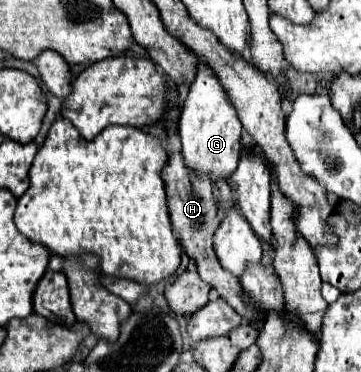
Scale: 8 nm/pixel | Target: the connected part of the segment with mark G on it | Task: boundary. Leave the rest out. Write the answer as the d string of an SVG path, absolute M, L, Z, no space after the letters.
M202 60L198 66L198 76L192 82L188 96L182 106L182 114L178 120L178 136L182 140L182 156L186 168L196 174L204 174L210 180L228 178L242 156L242 124L238 120L236 108L228 100L222 84L214 76L212 68Z

